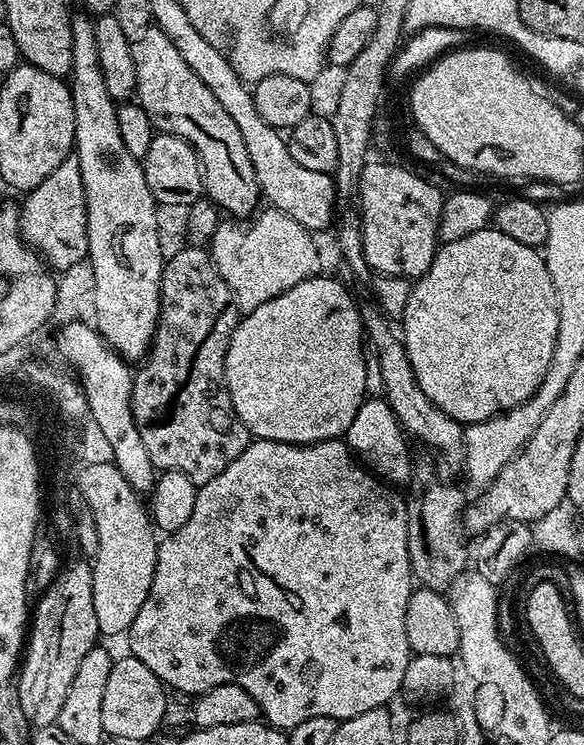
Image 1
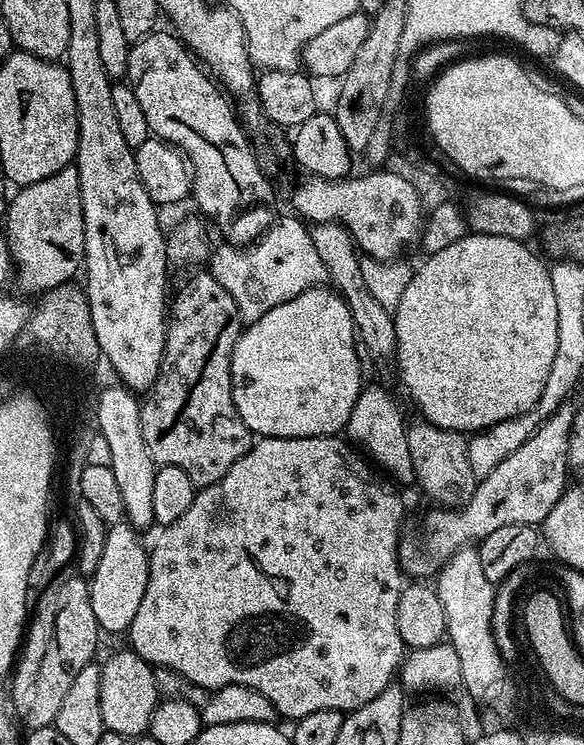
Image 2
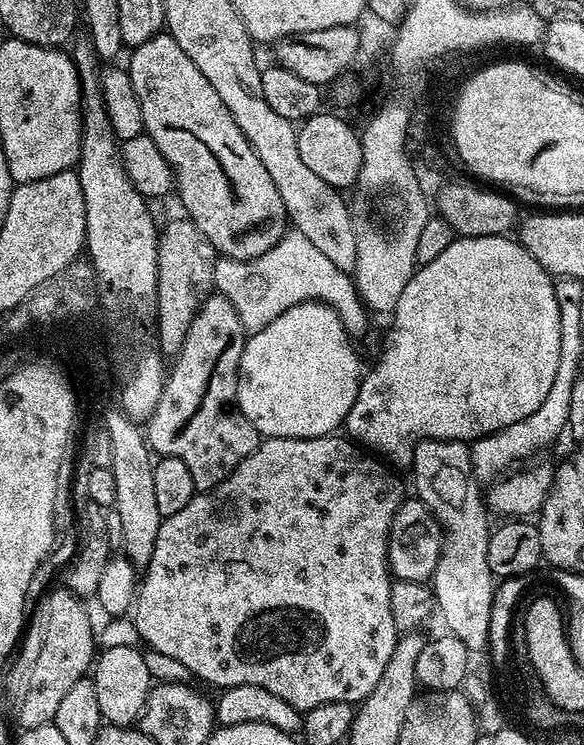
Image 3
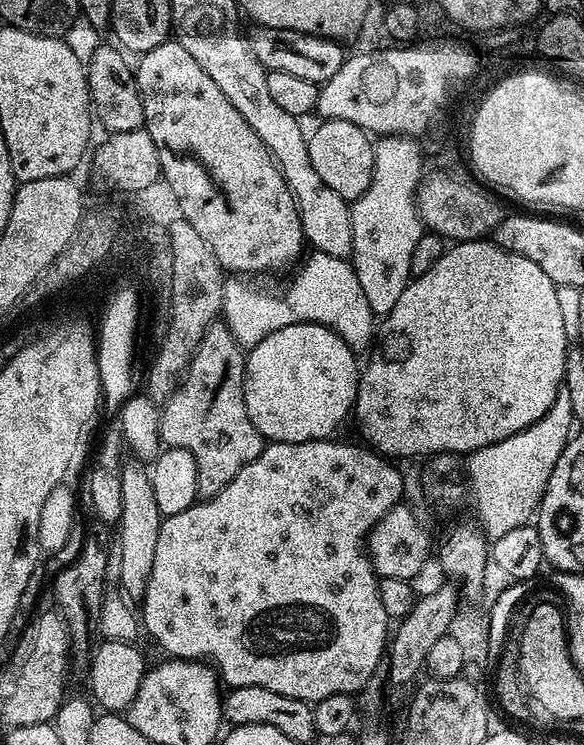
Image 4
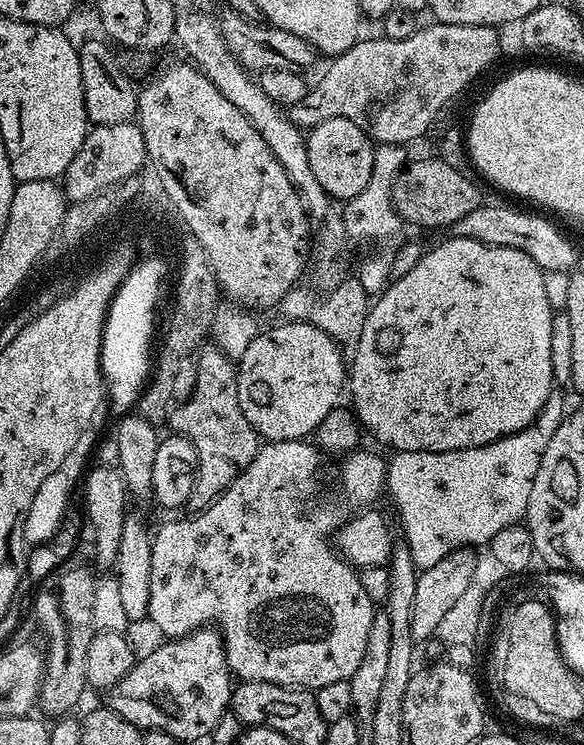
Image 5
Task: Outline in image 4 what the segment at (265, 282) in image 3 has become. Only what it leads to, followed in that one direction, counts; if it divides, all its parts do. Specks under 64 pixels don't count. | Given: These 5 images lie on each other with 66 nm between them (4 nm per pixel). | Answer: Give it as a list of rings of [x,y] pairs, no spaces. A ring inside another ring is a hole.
[[[313,251],[311,255],[281,296],[268,292],[267,286],[259,284],[256,278],[225,279],[220,307],[222,320],[241,348],[251,350],[276,329],[308,321],[325,324],[335,330],[352,352],[364,354],[369,351],[374,338],[374,313],[351,263],[339,256],[328,256],[325,252]]]

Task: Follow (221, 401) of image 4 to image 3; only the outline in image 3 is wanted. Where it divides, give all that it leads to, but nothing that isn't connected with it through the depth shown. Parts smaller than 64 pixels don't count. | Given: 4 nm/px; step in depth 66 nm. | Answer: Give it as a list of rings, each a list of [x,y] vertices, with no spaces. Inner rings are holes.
[[[209,296],[196,311],[190,330],[186,330],[186,342],[182,342],[182,350],[167,369],[162,398],[158,398],[158,406],[154,406],[154,414],[146,422],[146,439],[151,451],[157,457],[169,456],[186,462],[197,493],[209,492],[221,484],[262,443],[259,430],[236,407],[236,383],[245,339],[246,333],[234,306],[230,306],[225,296]]]

